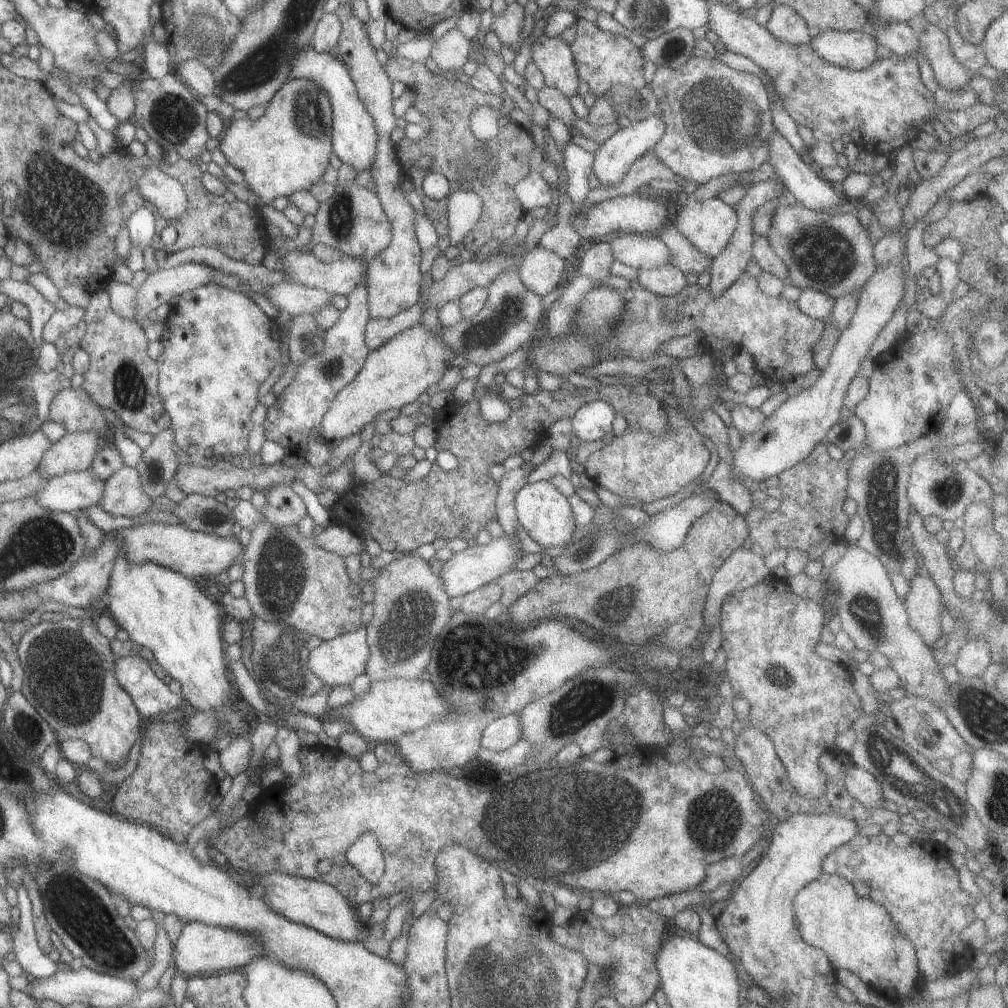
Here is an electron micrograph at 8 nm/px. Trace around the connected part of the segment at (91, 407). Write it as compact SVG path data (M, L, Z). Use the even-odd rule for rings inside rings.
M81 387L60 390L50 402L47 420L57 422L66 433L91 431L99 440L99 448L109 443L110 428L101 414L101 408Z

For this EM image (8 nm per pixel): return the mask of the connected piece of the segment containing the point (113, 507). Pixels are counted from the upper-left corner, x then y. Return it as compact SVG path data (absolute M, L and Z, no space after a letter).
M122 465L104 480L97 505L105 514L133 518L143 515L150 508L151 502L141 490L136 468Z

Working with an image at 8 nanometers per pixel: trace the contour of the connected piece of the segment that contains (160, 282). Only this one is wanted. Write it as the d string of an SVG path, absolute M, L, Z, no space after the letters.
M197 263L180 264L179 266L168 269L157 268L155 272L148 274L147 278L141 282L141 286L136 289L135 300L133 300L133 302L135 302L135 314L137 314L137 319L146 322L148 313L153 311L160 304L165 304L171 296L179 296L186 290L205 286L205 284L209 284L209 282L237 291L241 291L239 286L241 283L245 283L241 282L241 280L234 275L217 272L217 270L213 270L211 267Z

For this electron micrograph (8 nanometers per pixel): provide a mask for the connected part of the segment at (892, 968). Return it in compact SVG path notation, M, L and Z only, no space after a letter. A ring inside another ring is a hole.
M822 872L793 896L791 910L801 940L822 950L833 972L837 969L854 972L896 1005L916 996L914 986L919 972L913 944L895 928L885 908L868 896L859 896L848 880Z

